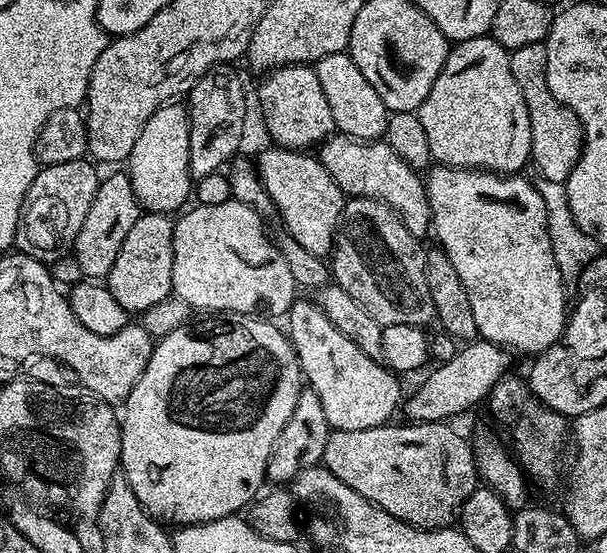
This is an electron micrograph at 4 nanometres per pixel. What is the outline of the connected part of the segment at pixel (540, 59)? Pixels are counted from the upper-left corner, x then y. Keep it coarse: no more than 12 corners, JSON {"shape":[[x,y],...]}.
{"shape":[[545,44],[509,50],[528,103],[533,168],[565,185],[582,124],[548,91]]}

